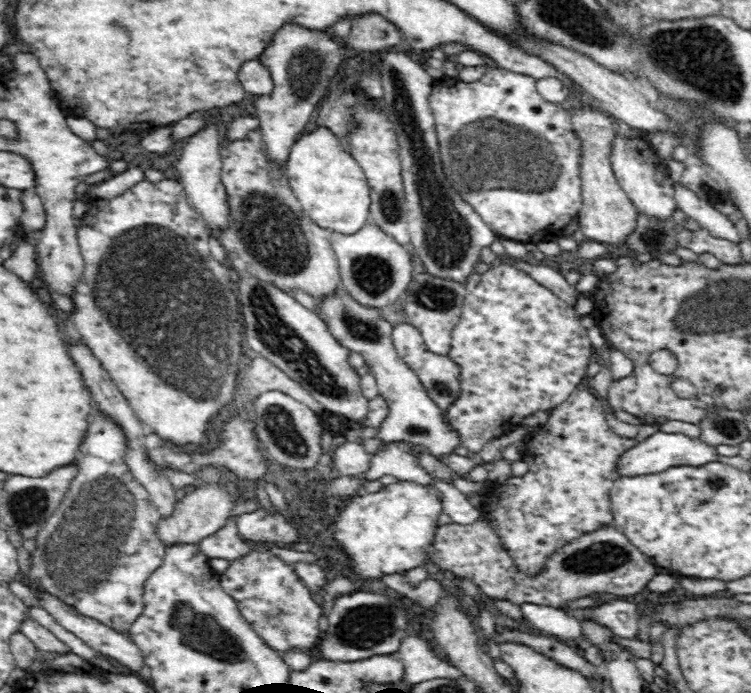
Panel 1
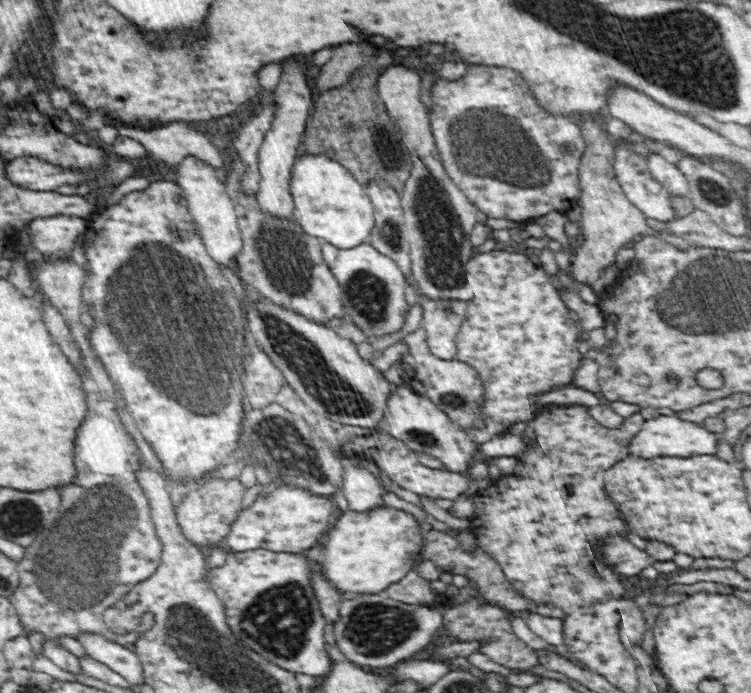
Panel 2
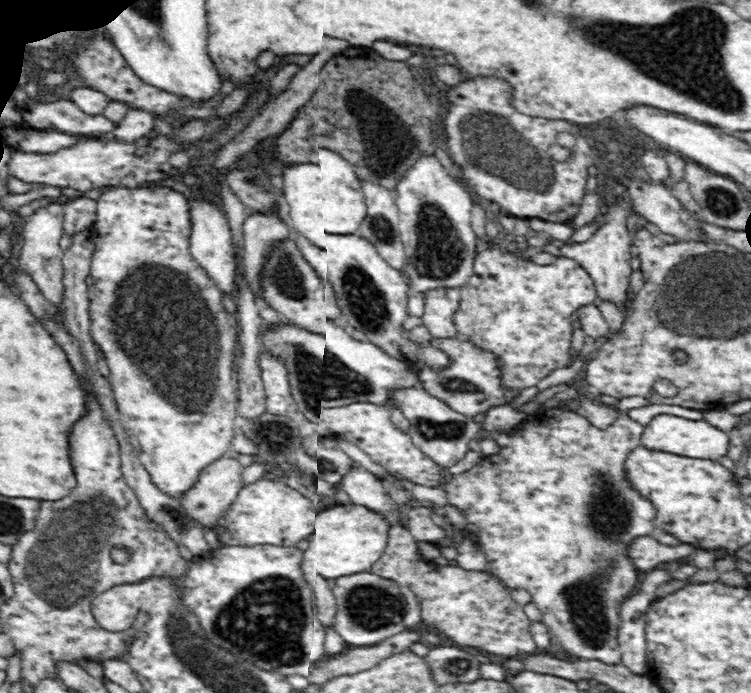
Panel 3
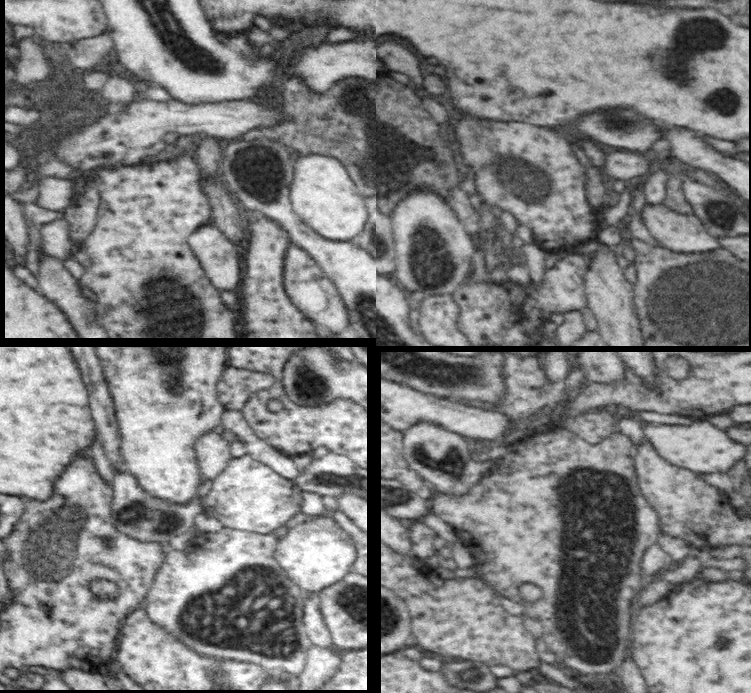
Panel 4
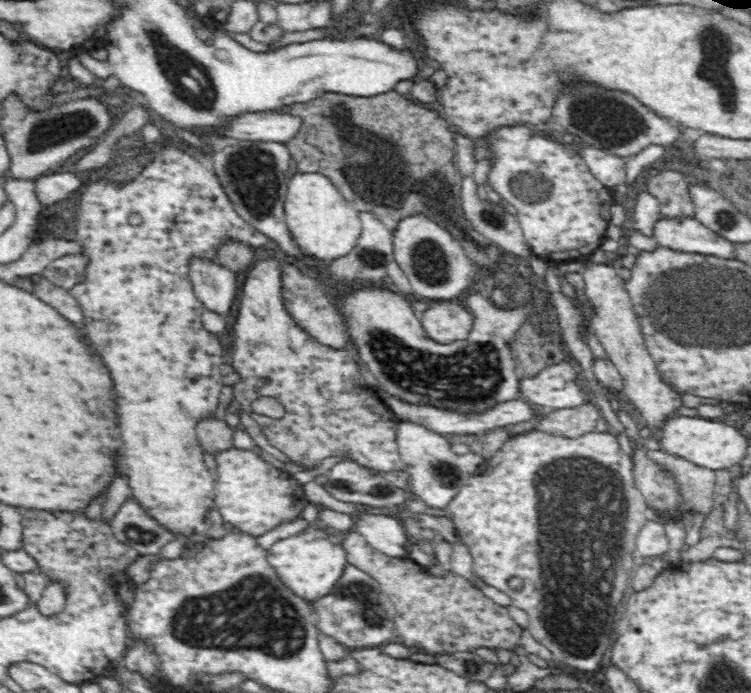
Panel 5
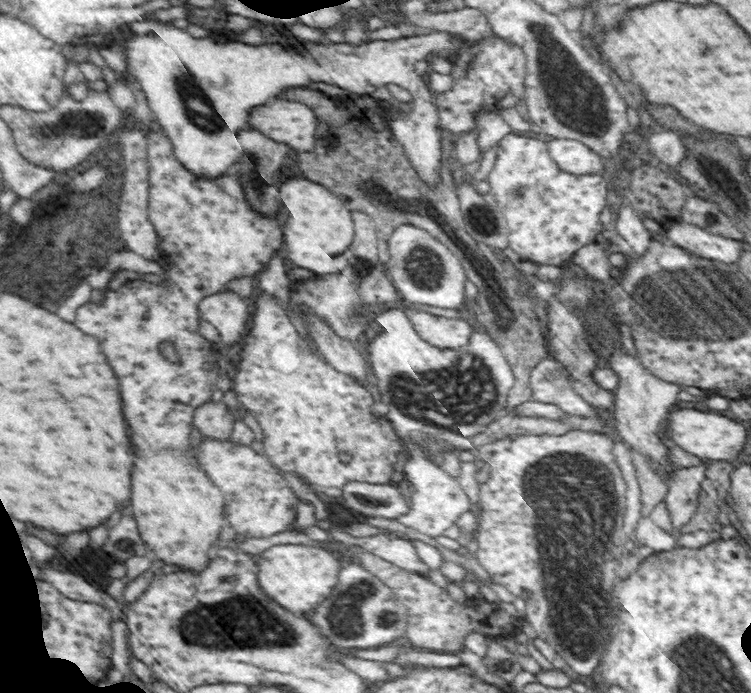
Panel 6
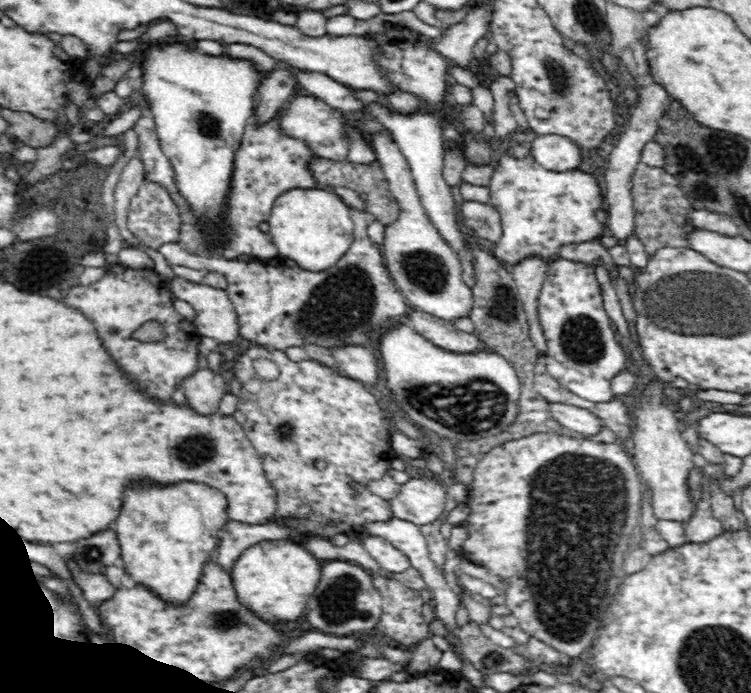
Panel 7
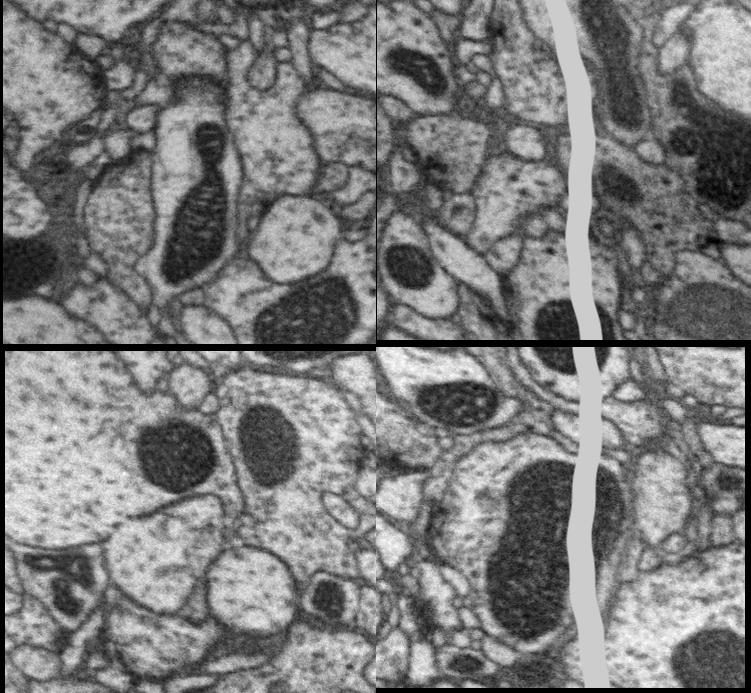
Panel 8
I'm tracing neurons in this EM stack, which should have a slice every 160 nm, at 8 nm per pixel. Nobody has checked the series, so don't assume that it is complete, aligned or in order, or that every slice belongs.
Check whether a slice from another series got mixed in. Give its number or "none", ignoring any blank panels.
none

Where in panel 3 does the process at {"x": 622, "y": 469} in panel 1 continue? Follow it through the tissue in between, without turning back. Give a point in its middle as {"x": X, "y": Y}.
{"x": 694, "y": 439}

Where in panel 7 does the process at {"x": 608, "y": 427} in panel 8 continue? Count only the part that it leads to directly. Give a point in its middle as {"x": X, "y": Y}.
{"x": 580, "y": 420}

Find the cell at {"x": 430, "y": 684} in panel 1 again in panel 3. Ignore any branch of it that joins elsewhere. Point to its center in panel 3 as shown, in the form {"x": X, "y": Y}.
{"x": 449, "y": 665}

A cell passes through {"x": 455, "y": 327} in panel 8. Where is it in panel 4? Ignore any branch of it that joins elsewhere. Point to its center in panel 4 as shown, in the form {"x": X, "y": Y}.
{"x": 439, "y": 317}

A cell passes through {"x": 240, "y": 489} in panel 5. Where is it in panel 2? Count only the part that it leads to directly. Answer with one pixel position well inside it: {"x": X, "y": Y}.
{"x": 290, "y": 521}

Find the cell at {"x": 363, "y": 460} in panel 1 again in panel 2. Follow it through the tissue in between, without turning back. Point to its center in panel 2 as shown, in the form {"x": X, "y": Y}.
{"x": 363, "y": 490}

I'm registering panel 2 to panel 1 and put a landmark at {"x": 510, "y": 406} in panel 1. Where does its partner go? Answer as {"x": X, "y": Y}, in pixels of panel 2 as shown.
{"x": 515, "y": 415}

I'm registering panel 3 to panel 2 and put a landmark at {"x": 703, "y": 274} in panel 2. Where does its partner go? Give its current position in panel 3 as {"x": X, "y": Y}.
{"x": 708, "y": 274}

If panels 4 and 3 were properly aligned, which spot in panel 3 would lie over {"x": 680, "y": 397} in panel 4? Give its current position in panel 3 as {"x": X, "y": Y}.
{"x": 675, "y": 383}

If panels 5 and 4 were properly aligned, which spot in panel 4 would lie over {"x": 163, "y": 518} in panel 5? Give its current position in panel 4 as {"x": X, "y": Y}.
{"x": 154, "y": 515}

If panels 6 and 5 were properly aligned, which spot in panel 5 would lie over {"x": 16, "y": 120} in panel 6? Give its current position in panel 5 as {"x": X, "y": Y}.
{"x": 10, "y": 120}

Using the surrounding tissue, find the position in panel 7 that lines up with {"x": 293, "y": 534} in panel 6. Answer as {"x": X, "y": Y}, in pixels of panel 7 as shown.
{"x": 290, "y": 527}

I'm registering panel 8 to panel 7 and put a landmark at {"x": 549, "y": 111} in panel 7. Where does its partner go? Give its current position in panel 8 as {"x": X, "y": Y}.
{"x": 539, "y": 105}

